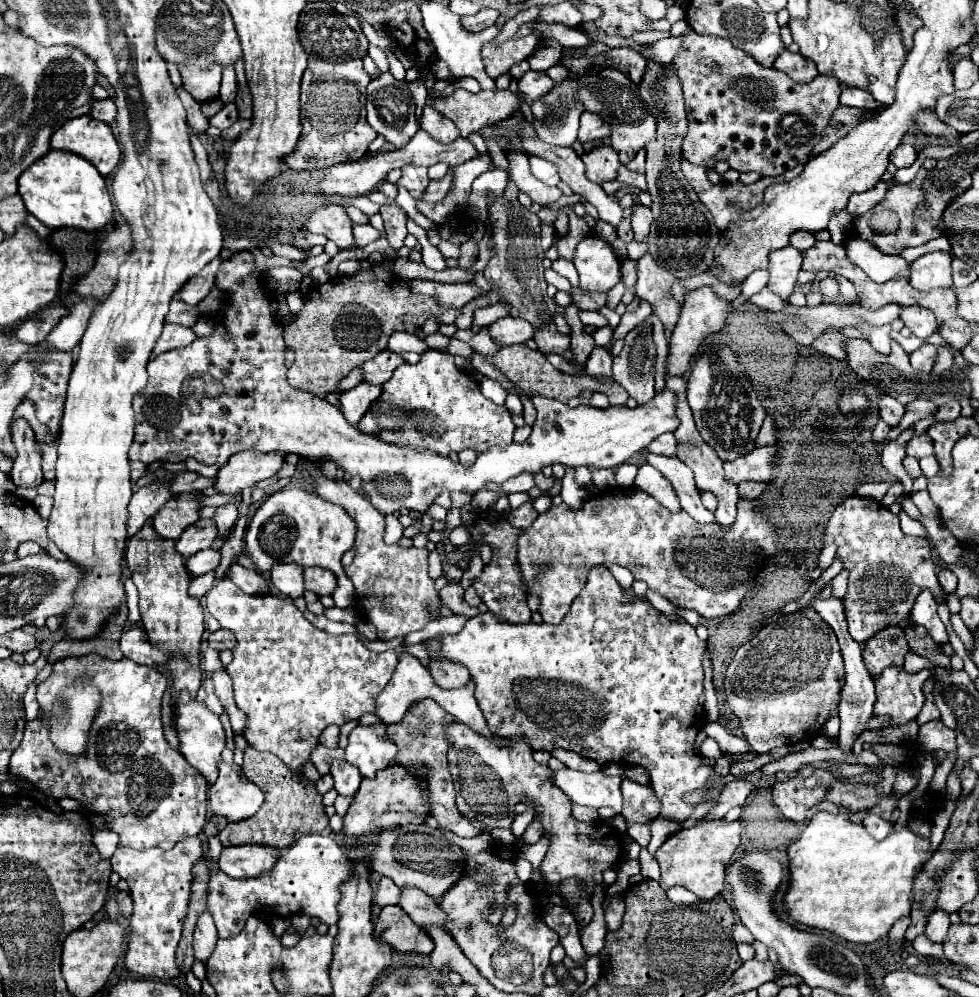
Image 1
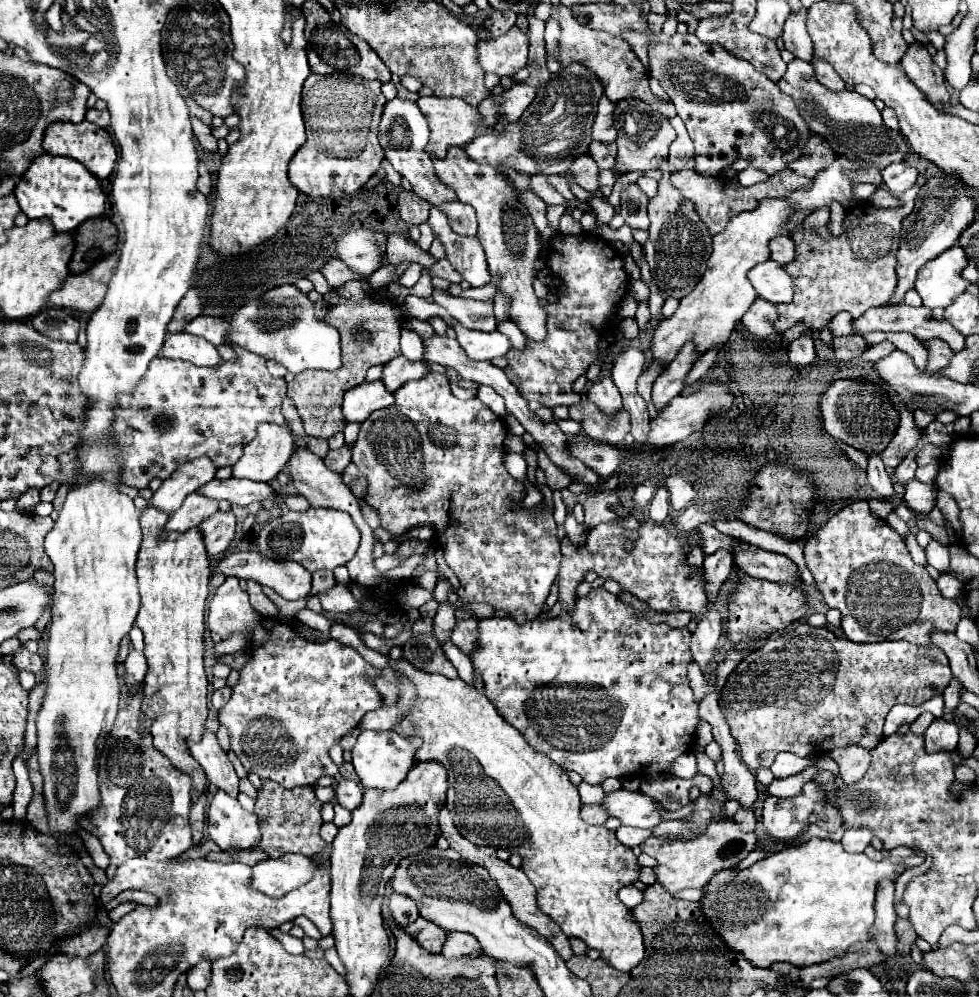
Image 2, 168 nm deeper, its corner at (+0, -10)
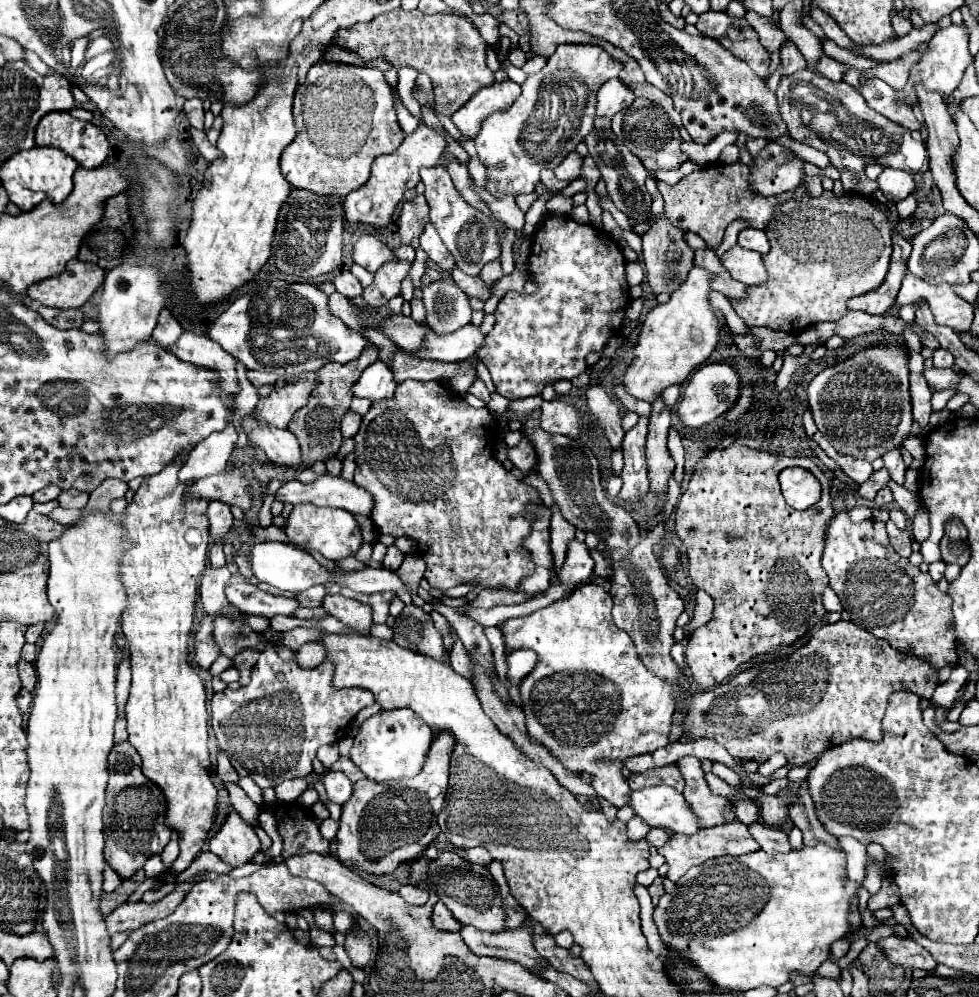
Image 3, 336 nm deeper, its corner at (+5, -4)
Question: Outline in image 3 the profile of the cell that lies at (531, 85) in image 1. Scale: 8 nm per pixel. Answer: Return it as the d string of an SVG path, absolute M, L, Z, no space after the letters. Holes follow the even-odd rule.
M511 80L495 82L487 88L477 90L477 94L465 106L461 106L451 116L451 120L467 138L473 138L487 116L491 116L493 112L505 112L519 94L521 94L519 84Z

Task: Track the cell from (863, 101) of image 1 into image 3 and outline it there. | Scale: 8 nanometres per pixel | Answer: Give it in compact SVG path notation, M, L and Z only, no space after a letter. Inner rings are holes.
M873 80L867 86L861 86L861 94L867 98L867 104L879 114L887 116L889 120L897 120L909 130L921 130L921 124L917 122L913 110L907 104L901 104L897 92L883 80Z

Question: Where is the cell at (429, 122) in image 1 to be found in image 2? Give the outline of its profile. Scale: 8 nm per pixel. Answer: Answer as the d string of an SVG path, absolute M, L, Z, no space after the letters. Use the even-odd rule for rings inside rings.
M450 148L446 158L442 160L432 158L432 162L436 168L436 176L444 184L454 188L454 192L464 204L470 204L476 210L478 240L482 242L482 248L486 252L490 274L502 276L498 288L512 300L510 320L518 324L518 328L526 334L526 338L530 340L546 338L546 312L532 290L534 262L538 258L538 242L536 242L538 232L528 208L516 200L518 192L506 186L504 178L498 174L496 168L470 162L470 158L466 158L464 148Z

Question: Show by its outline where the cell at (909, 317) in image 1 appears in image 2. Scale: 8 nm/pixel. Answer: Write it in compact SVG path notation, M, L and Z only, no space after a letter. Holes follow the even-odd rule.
M930 340L930 348L928 348L928 370L938 372L944 370L950 364L952 358L952 350L946 342L942 340Z

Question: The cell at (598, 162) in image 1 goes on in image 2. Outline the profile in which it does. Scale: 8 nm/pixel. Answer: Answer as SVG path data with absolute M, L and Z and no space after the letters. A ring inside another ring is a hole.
M588 154L578 156L570 166L570 174L574 174L574 182L578 186L582 186L584 190L588 190L588 192L598 190L598 166L592 156L588 156Z

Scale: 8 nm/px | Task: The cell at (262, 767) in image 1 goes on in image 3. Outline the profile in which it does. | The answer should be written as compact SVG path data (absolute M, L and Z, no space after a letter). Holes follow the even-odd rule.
M277 802L275 820L277 832L283 838L283 858L301 852L329 854L329 842L319 834L319 826L311 812L299 802Z

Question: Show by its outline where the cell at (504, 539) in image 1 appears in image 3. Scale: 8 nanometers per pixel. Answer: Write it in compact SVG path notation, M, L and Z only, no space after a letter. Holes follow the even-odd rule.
M405 380L401 384L397 384L395 396L389 400L381 400L377 404L371 404L369 412L363 416L361 428L355 436L355 480L357 486L365 488L371 496L373 496L373 512L371 512L371 520L375 522L375 526L379 528L381 534L391 534L393 538L397 536L409 536L417 540L417 554L427 562L427 572L425 578L427 582L437 588L437 590L449 590L461 584L469 584L475 590L481 588L505 588L505 590L517 590L521 584L521 578L529 576L535 572L535 564L531 560L531 554L523 548L523 540L529 536L531 532L531 520L525 516L527 514L527 506L531 504L541 504L539 502L539 490L525 484L523 480L519 480L517 476L513 476L509 470L505 470L505 466L495 460L493 456L493 446L497 442L497 418L487 410L487 408L473 408L467 402L463 402L463 398L445 382L419 382L419 380Z

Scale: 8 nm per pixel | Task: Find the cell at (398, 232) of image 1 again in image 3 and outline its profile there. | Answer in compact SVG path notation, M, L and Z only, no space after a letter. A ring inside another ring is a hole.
M393 258L387 264L383 264L377 272L375 272L375 280L371 286L363 288L363 298L371 304L371 308L379 308L383 306L389 298L397 296L401 290L401 280L405 278L405 274L409 272L411 262L409 260L401 260L401 258Z

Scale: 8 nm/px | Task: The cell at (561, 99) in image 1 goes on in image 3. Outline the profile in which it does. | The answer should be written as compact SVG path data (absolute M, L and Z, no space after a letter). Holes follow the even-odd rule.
M565 44L555 50L555 54L547 60L545 68L537 74L527 76L527 80L521 84L521 96L513 102L509 112L493 114L485 124L481 126L479 134L475 136L477 156L485 164L489 172L487 190L493 196L505 196L505 194L531 194L539 174L543 168L555 168L569 152L575 150L579 142L585 140L589 132L593 132L593 120L595 120L596 101L593 101L599 87L603 82L618 77L621 64L617 60L609 58L609 54L603 48L591 46L591 44Z

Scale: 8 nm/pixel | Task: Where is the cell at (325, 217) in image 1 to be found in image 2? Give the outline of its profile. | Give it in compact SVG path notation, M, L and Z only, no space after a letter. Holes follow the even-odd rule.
M352 230L338 236L336 252L354 272L370 276L382 266L384 252L370 230Z

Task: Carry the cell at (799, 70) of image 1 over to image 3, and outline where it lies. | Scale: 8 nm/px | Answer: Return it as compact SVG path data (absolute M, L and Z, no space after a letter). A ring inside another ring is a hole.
M803 68L781 78L777 100L779 112L789 128L789 136L823 150L831 158L831 164L839 170L845 192L873 196L879 190L879 186L865 176L865 166L873 162L907 172L925 172L929 168L927 144L921 138L921 132L911 132L881 116L867 106L865 98L853 86L845 82L831 82L817 72ZM839 126L841 134L833 134Z

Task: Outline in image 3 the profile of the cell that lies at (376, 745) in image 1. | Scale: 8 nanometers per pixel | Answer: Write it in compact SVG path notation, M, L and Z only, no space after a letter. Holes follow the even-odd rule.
M409 708L393 710L393 712L377 712L369 720L365 720L353 738L351 760L359 770L375 782L385 780L401 780L413 778L425 760L425 752L433 740L431 728Z

